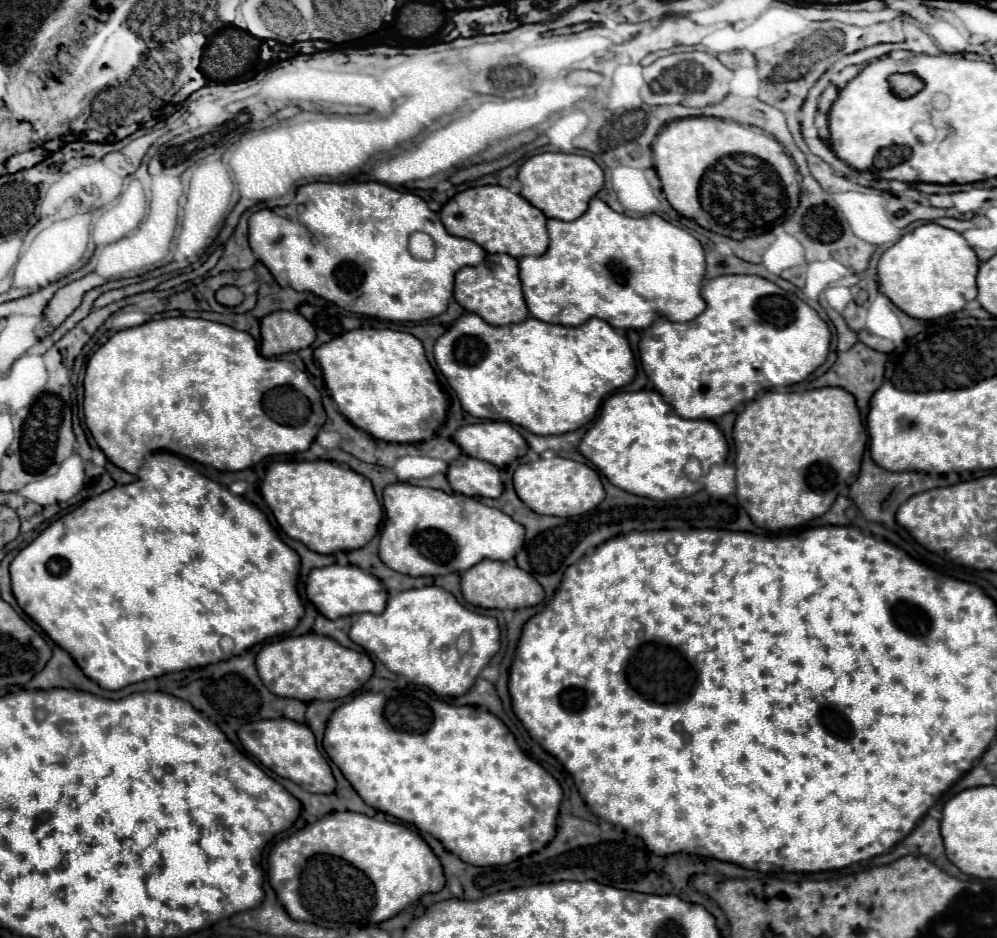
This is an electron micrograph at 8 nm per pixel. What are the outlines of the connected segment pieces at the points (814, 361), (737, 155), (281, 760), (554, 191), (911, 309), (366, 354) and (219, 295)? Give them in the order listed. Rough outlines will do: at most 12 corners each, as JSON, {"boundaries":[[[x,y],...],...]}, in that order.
{"boundaries":[[[756,275],[702,285],[688,323],[642,331],[684,419],[804,381],[830,329]],[[678,119],[652,143],[670,205],[736,241],[800,203],[758,127]],[[242,725],[244,749],[310,793],[334,793],[308,725]],[[540,153],[518,171],[522,197],[574,221],[604,185],[586,155]],[[936,223],[878,261],[880,291],[914,319],[976,299],[978,257]],[[356,329],[314,351],[342,415],[432,439],[448,405],[422,343]],[[222,287],[216,301],[226,307],[236,307],[244,301],[238,287]]]}

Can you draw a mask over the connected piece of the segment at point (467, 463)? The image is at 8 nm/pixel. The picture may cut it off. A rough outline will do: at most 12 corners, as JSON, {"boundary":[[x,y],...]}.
{"boundary":[[458,457],[448,467],[452,491],[500,497],[500,471],[492,463]]}

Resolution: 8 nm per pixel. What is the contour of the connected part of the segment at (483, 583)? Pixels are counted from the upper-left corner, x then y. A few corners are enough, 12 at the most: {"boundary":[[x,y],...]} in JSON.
{"boundary":[[484,559],[460,577],[474,607],[526,609],[542,585],[514,559]]}

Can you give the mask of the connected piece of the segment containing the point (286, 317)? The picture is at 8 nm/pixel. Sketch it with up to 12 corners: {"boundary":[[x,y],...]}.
{"boundary":[[300,313],[262,319],[264,357],[306,349],[316,329]]}

